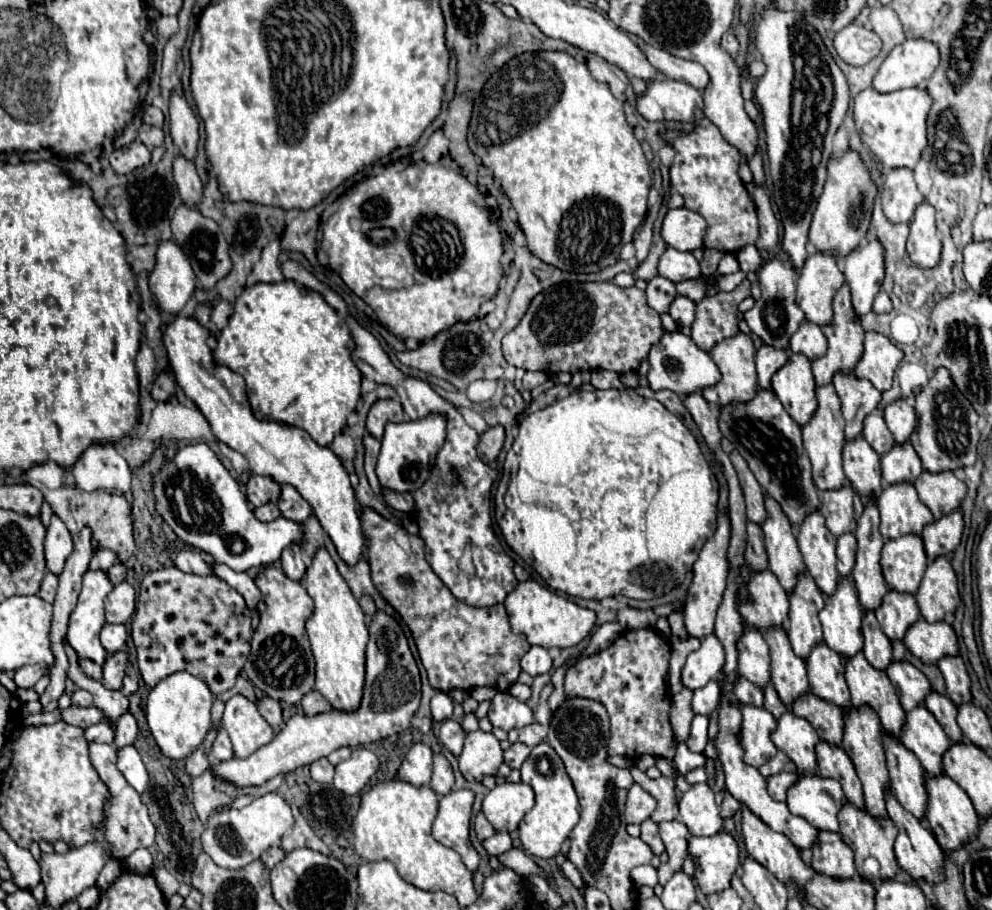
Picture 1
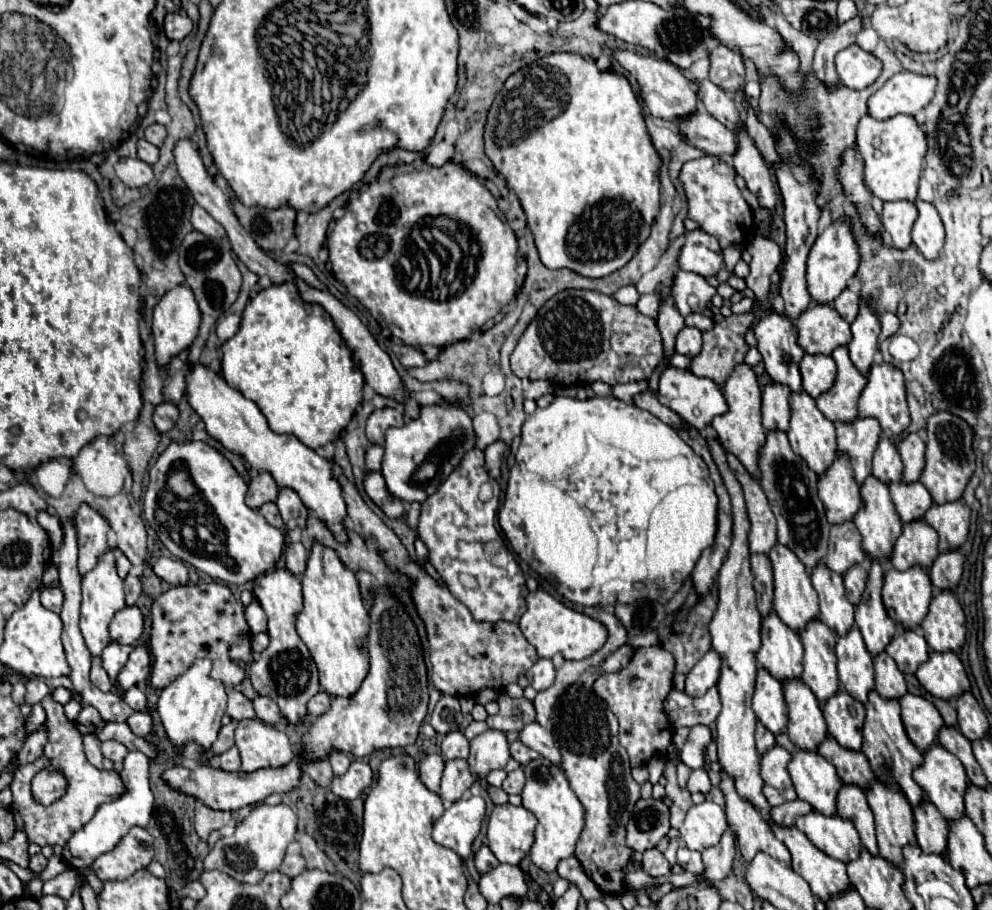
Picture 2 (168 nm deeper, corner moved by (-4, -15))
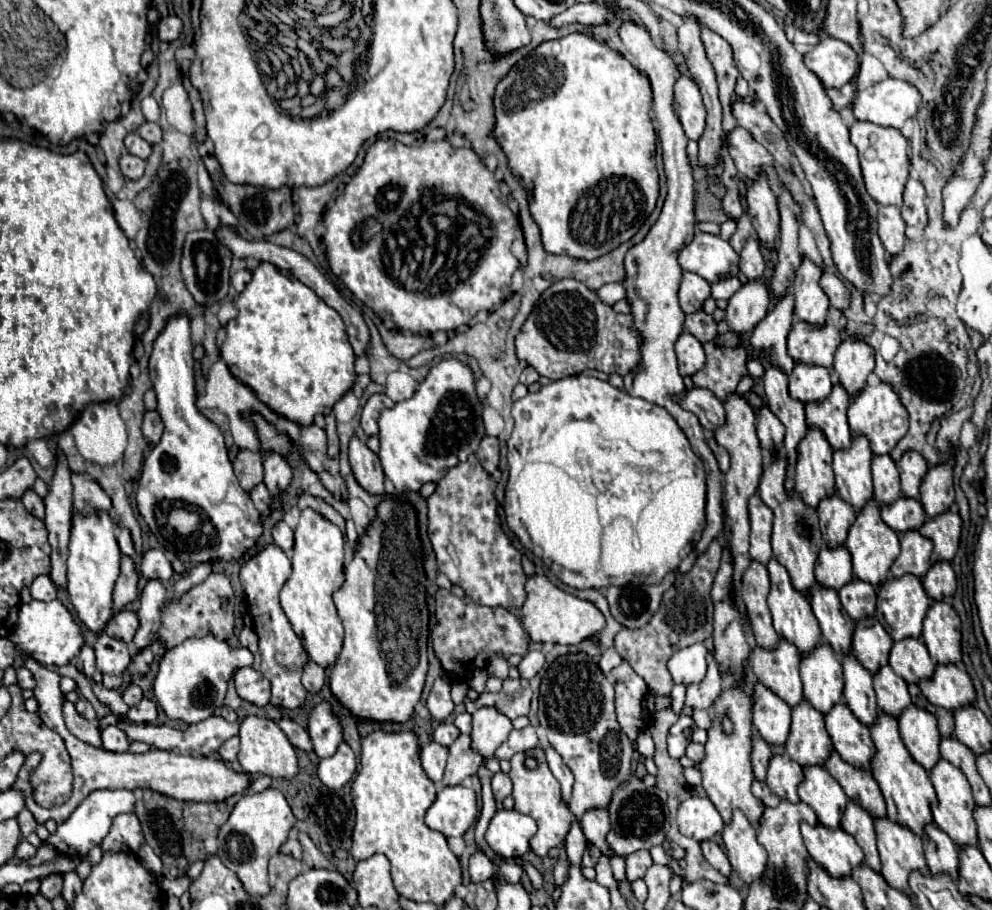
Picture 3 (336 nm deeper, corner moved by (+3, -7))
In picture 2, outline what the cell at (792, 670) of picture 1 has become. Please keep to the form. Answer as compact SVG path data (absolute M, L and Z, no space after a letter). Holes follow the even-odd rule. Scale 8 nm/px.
M783 679L783 695L789 717L789 739L795 747L811 747L815 751L827 737L827 725L817 697L801 679Z

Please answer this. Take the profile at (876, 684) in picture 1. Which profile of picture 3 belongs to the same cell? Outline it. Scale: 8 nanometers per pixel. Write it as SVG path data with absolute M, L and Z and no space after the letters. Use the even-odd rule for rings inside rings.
M880 711L880 717L874 723L874 727L870 727L870 731L872 731L874 745L878 749L874 759L872 759L872 775L878 781L878 785L882 789L882 795L886 799L888 819L906 827L906 829L910 829L918 837L922 837L924 827L934 823L932 821L932 805L938 803L934 787L928 779L928 773L908 755L904 743L900 741L896 719L892 719L890 715Z

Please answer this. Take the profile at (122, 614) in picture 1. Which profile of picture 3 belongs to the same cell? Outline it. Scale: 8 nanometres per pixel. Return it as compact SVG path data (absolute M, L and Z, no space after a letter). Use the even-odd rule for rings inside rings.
M120 611L116 613L108 625L106 625L106 633L110 637L116 637L116 639L122 639L126 643L132 643L134 635L136 635L136 629L138 629L138 617L132 613L132 611Z

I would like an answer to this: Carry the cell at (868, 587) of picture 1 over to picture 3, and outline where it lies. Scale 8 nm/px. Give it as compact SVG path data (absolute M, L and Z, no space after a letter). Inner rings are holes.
M876 617L862 619L854 629L854 657L870 673L876 673L880 667L888 663L892 643L894 641Z

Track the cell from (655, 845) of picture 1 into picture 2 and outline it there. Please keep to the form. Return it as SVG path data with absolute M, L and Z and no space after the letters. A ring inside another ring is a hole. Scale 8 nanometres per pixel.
M657 847L647 849L643 853L641 865L643 865L643 871L647 871L651 877L661 877L661 875L669 873L669 863L667 863L667 859L663 857L663 853Z

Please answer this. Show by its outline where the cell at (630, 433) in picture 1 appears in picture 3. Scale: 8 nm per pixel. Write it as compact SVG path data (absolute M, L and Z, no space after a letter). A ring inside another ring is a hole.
M572 375L558 381L552 381L544 385L536 393L528 393L526 397L518 399L512 405L512 417L514 417L514 431L508 439L508 465L510 465L510 479L506 487L506 501L504 501L504 513L508 527L516 533L516 537L522 541L526 549L530 549L536 557L544 559L544 563L550 567L550 571L566 585L576 589L602 589L610 585L626 585L626 583L646 583L656 585L662 581L662 577L670 571L674 571L680 561L692 551L694 543L698 543L704 527L704 503L706 503L706 481L704 481L704 467L702 461L692 451L686 435L676 425L672 415L646 399L632 397L622 389L612 387L608 381L588 377L588 375Z

